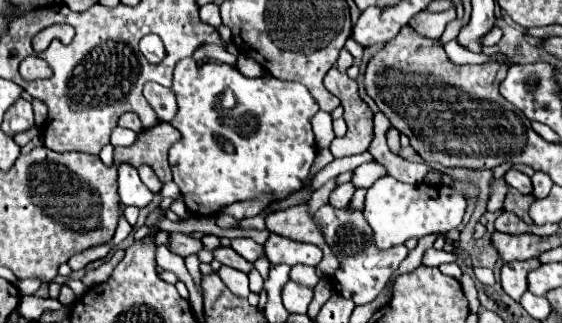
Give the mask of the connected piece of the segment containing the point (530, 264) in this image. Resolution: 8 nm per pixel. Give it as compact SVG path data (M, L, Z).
M532 258L532 260L524 260L524 262L508 262L502 266L502 288L508 296L512 296L514 300L518 300L526 290L526 276L530 270L540 268L540 260Z

